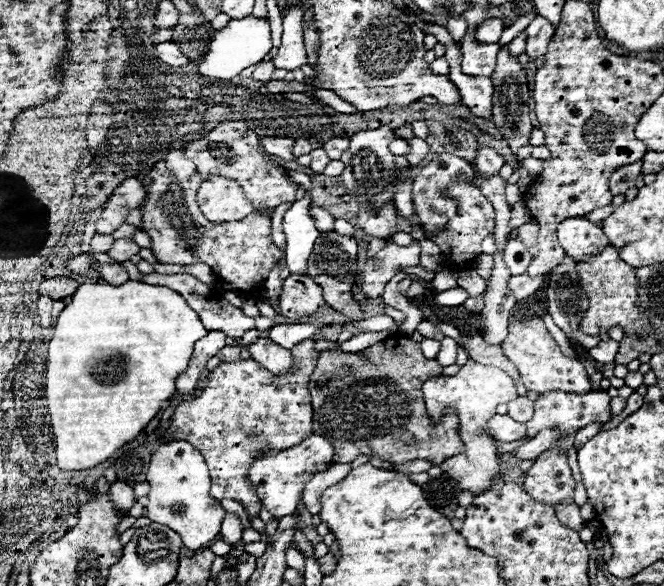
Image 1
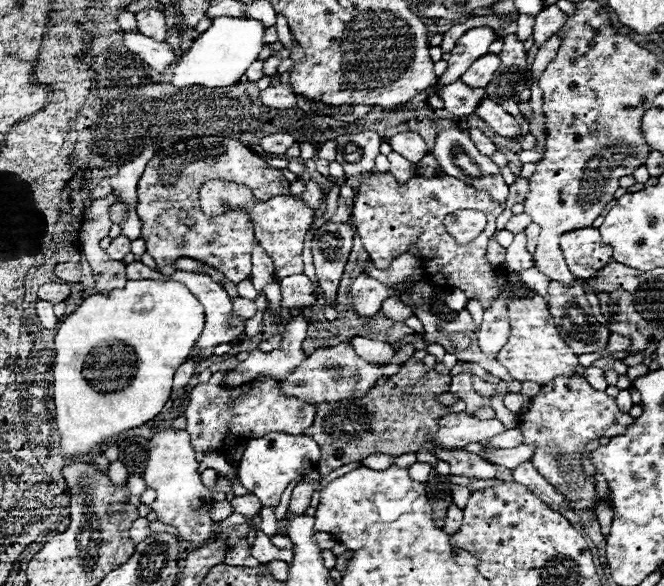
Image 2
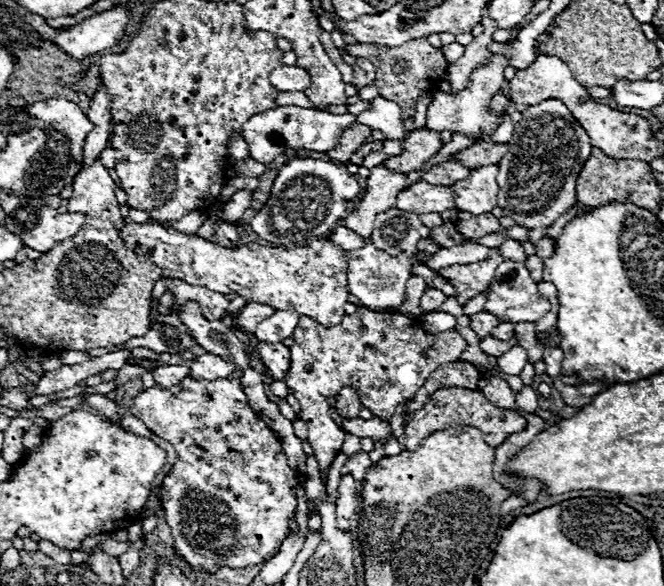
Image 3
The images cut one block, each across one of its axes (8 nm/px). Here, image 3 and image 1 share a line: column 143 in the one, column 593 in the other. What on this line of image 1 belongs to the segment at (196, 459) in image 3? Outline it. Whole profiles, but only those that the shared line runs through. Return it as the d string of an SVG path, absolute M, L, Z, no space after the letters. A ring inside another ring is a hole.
M554 390L538 396L534 416L532 420L526 422L526 428L528 428L528 436L534 436L538 434L538 430L544 430L544 428L558 428L566 436L592 422L608 422L608 420L610 420L610 396L606 392L588 392L578 396L578 394Z

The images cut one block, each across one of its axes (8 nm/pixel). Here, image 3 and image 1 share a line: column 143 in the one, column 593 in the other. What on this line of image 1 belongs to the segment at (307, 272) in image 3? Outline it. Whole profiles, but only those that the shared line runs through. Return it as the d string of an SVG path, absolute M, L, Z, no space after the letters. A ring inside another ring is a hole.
M566 218L566 222L558 226L558 240L576 262L584 262L608 246L604 230L586 218Z

